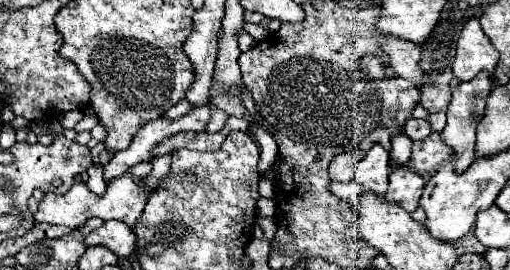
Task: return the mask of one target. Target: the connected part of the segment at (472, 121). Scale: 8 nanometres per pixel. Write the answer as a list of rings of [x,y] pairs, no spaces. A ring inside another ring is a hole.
[[[477,75],[473,81],[467,81],[467,83],[459,83],[459,79],[453,79],[451,91],[453,91],[453,99],[447,109],[447,125],[441,131],[441,137],[443,137],[443,143],[453,149],[455,173],[463,173],[475,161],[475,129],[479,125],[479,119],[483,119],[485,115],[487,97],[493,91],[493,87],[487,75]]]

